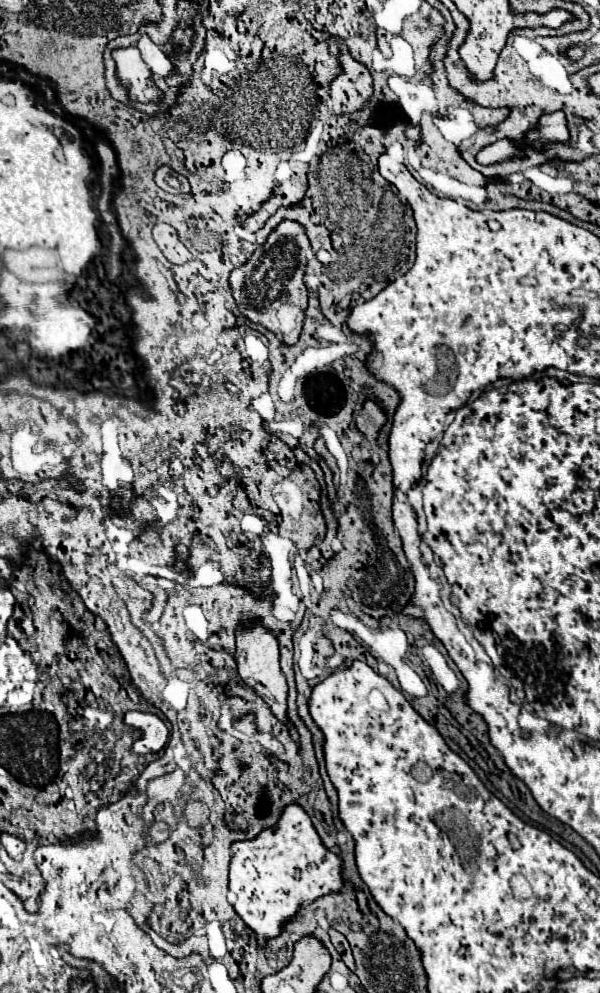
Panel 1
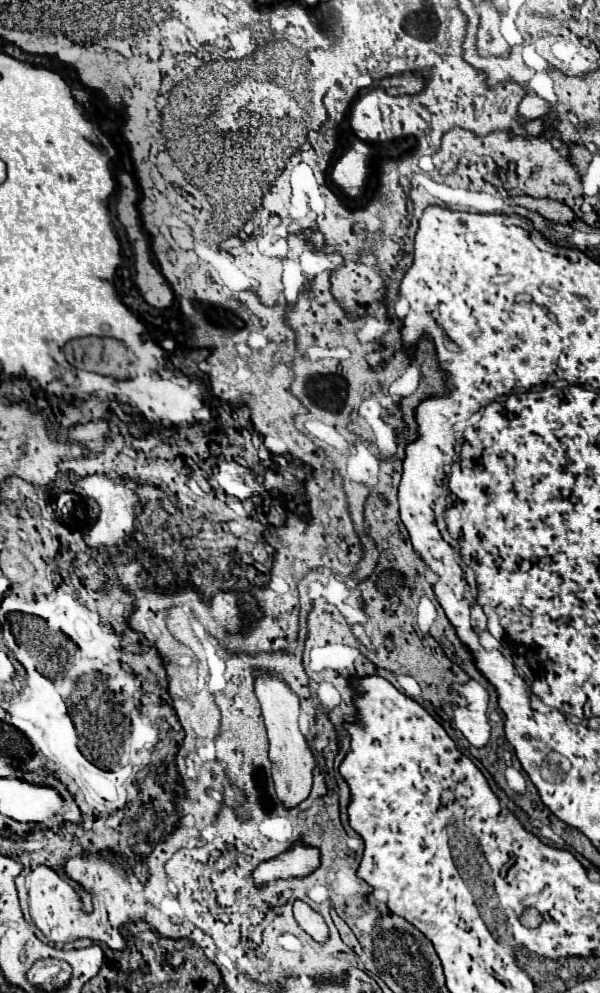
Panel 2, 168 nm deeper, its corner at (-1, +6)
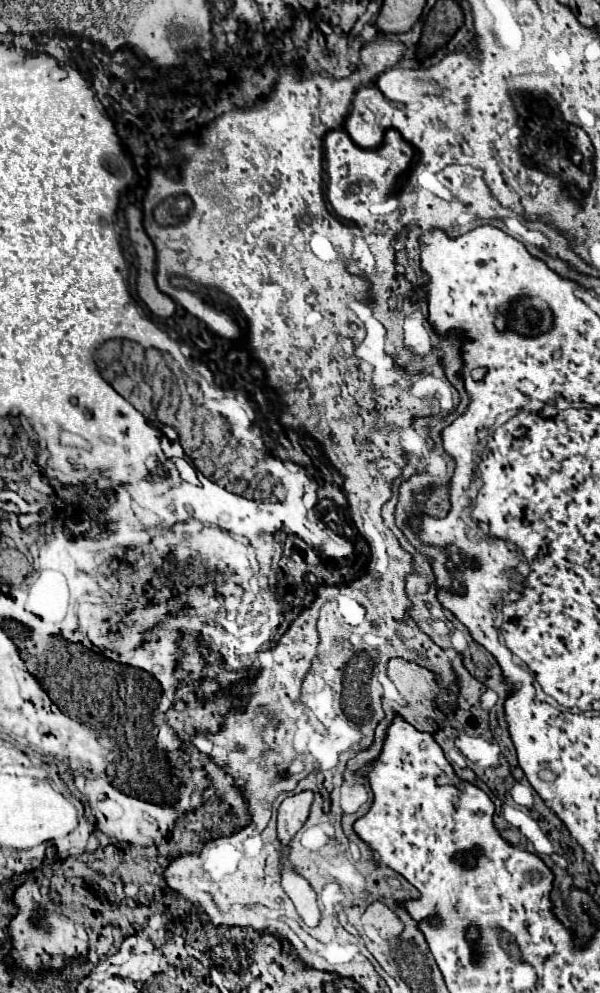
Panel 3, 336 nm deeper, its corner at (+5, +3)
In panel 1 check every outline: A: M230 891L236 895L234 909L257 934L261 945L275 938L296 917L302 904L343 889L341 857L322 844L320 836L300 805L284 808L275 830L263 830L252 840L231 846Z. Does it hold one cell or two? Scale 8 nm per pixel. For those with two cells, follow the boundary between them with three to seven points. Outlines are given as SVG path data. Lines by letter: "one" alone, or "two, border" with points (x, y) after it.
A: one

